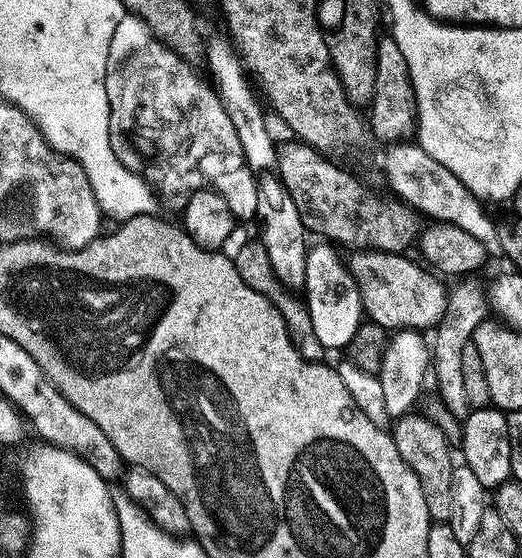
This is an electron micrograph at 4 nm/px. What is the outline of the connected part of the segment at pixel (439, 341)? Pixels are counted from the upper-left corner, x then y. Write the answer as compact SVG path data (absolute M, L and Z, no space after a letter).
M463 280L456 290L452 289L447 298L447 311L443 314L434 331L433 338L433 378L439 381L439 394L447 405L447 410L456 420L467 417L469 407L465 396L464 375L461 373L461 354L465 346L471 342L473 332L489 318L489 294L483 291L482 284L471 282L475 280Z

